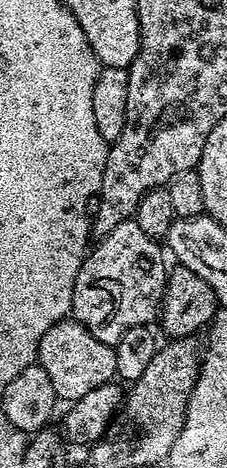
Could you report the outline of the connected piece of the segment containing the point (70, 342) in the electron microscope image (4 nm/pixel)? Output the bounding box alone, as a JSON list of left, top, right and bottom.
[37,319,117,403]

